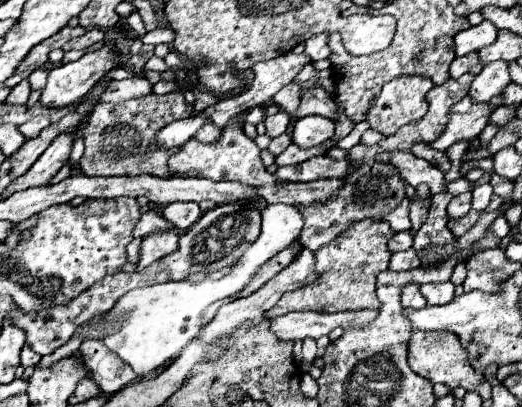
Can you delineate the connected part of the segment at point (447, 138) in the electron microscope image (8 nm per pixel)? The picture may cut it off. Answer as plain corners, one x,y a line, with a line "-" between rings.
468,96
462,98
450,108
450,120
442,136
438,136
438,140
434,140
434,144
428,146
446,152
454,142
476,138
488,124
488,114
490,114
488,104
474,104

